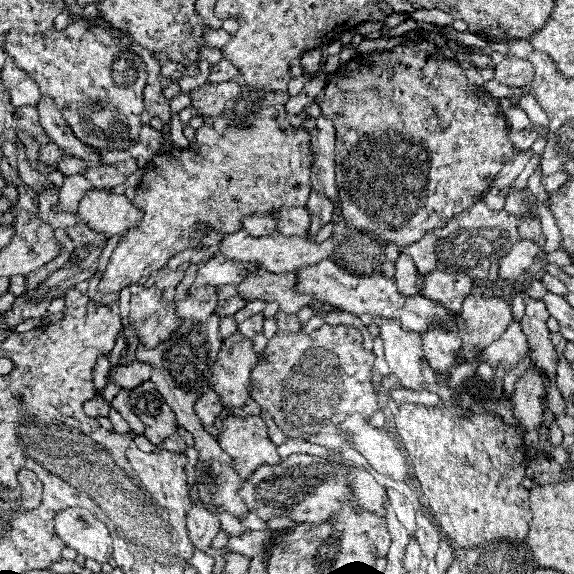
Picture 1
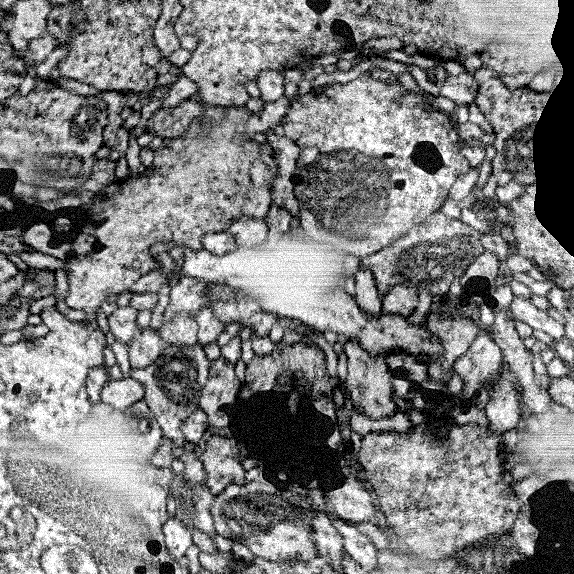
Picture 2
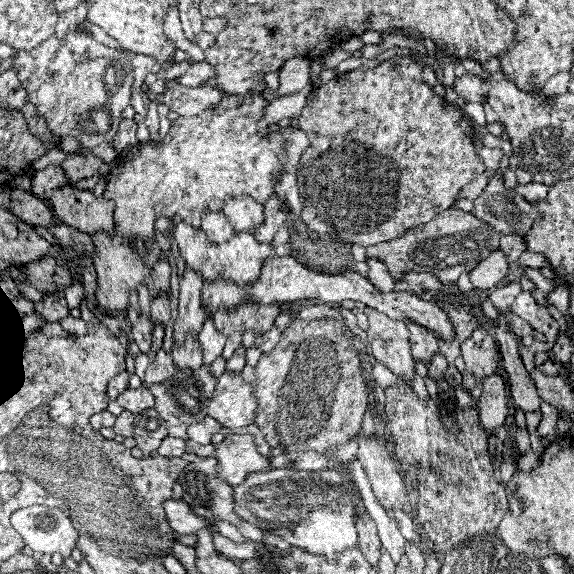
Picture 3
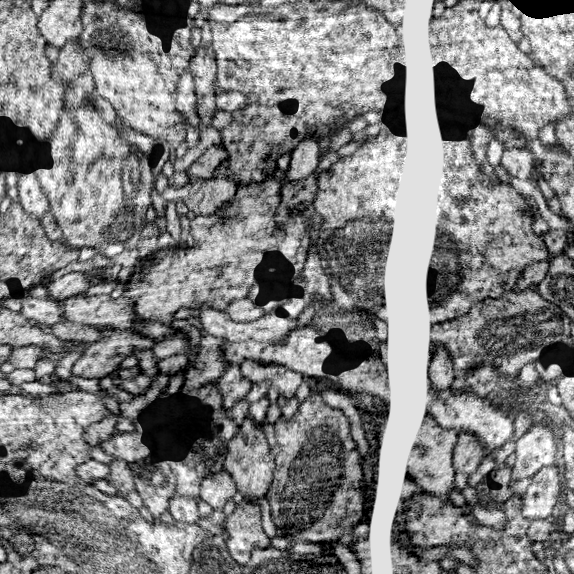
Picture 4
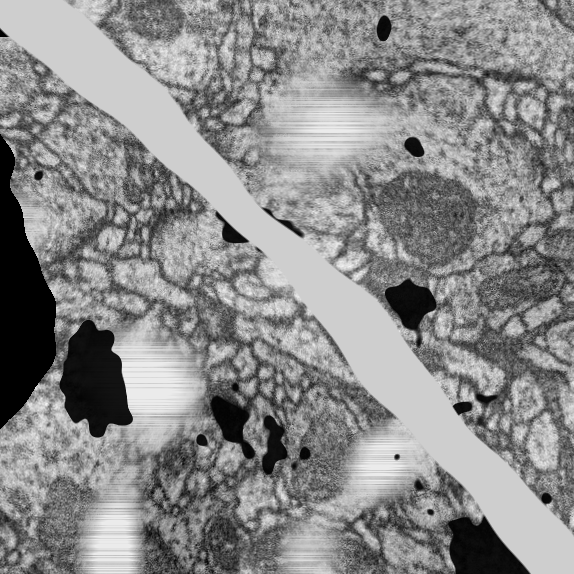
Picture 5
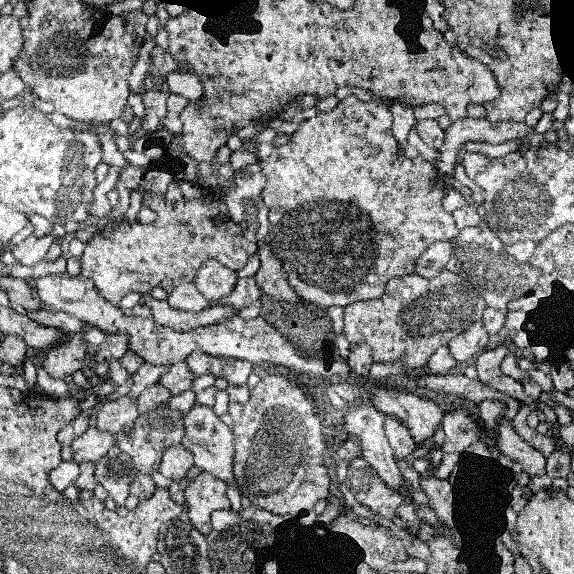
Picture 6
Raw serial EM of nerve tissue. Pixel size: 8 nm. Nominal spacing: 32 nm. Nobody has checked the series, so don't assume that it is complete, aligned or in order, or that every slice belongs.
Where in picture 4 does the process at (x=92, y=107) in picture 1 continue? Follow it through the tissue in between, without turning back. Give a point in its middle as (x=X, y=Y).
(x=99, y=194)

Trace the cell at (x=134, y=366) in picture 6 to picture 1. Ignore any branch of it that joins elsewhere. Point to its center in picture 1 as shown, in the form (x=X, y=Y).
(x=165, y=279)

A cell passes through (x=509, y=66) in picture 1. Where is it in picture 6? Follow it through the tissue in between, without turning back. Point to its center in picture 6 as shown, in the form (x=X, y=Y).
(x=432, y=134)

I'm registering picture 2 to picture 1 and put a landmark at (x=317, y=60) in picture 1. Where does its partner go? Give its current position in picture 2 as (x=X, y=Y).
(x=278, y=85)

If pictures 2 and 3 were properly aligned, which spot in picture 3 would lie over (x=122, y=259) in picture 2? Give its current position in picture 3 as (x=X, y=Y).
(x=135, y=236)

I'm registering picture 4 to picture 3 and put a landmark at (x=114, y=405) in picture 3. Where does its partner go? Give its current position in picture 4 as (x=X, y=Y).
(x=103, y=455)

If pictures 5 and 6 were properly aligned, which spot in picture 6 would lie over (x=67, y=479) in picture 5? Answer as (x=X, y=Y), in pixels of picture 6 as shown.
(x=0, y=472)

